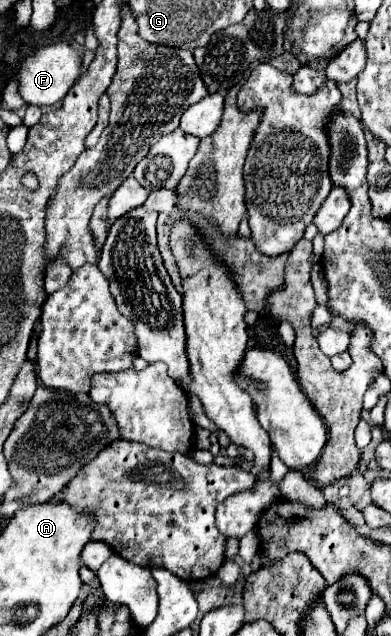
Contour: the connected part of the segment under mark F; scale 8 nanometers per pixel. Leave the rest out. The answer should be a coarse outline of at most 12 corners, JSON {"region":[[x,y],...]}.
{"region":[[66,42],[28,56],[18,72],[26,104],[54,106],[80,74]]}

